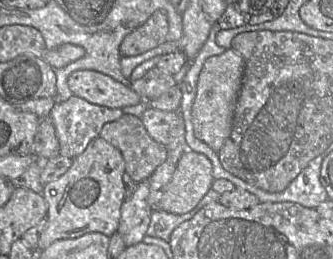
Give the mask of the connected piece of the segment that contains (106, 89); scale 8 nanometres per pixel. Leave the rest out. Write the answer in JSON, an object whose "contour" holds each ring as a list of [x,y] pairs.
{"contour":[[[94,70],[74,71],[68,78],[68,86],[75,96],[111,109],[135,106],[143,100],[131,85]]]}

